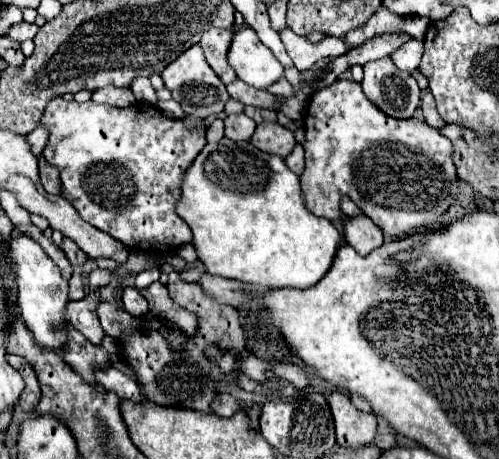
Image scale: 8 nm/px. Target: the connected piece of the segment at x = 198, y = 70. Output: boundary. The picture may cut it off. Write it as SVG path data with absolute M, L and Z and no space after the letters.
M200 43L192 45L176 61L172 61L162 71L162 79L164 79L164 85L172 91L172 99L180 103L184 113L192 115L192 117L198 117L198 119L204 119L204 117L210 117L210 115L218 115L224 109L226 101L230 99L230 95L226 91L226 85L218 79L214 69L204 59Z

